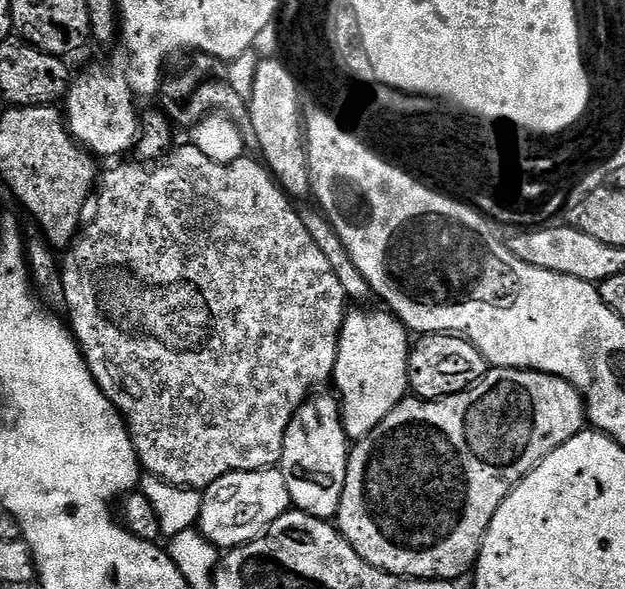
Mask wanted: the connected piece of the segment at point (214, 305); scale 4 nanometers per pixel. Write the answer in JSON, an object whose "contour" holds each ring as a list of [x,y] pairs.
{"contour":[[[192,143],[176,149],[161,163],[118,165],[101,174],[94,218],[85,222],[73,245],[65,250],[60,268],[66,296],[64,309],[70,312],[69,328],[98,386],[122,414],[143,470],[179,489],[204,491],[229,473],[273,469],[281,462],[284,437],[294,413],[317,390],[317,385],[333,378],[348,298],[328,258],[304,228],[295,202],[286,196],[261,160],[253,161],[253,156],[247,155],[230,165],[221,165],[212,163]]]}

